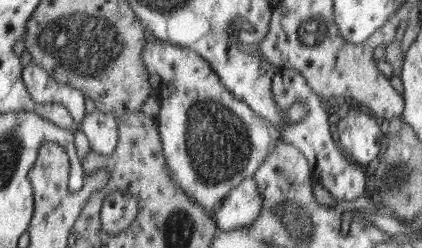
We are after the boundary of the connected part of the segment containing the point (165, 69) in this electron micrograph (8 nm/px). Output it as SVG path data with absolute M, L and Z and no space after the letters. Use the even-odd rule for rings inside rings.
M153 37L144 47L144 64L161 77L161 108L156 121L171 179L194 197L213 220L223 198L244 179L252 178L270 156L280 132L232 94L199 53Z

